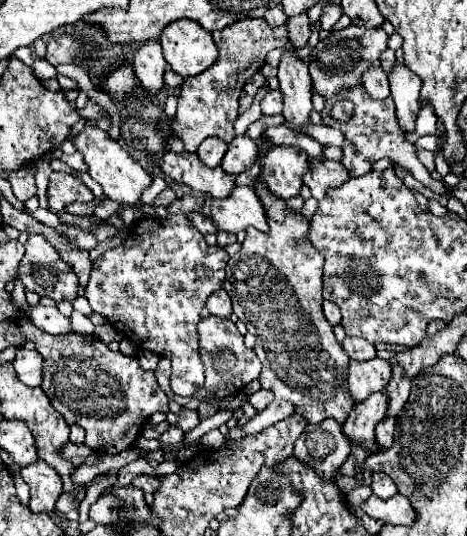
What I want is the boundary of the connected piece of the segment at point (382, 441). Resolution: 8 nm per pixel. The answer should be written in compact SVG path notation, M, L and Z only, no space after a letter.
M383 419L377 423L377 443L383 449L389 449L393 445L393 429L395 429L395 419Z

